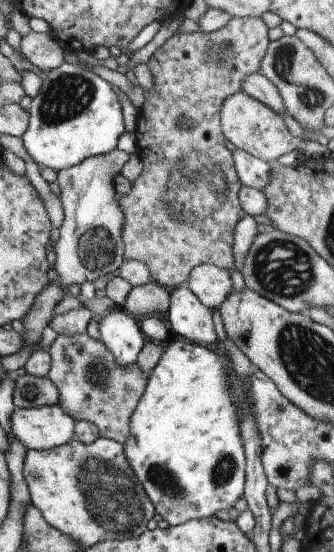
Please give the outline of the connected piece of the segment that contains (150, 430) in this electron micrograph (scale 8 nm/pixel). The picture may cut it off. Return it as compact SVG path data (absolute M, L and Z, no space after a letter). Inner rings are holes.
M177 339L170 342L161 354L159 361L150 371L146 378L144 392L141 394L135 409L132 411L129 420L129 435L122 445L124 456L127 458L135 477L144 489L145 495L153 504L154 511L166 521L169 526L178 526L189 520L198 520L201 518L210 518L217 511L224 509L227 511L233 506L233 503L242 497L244 490L244 467L246 466L244 458L244 449L242 446L238 415L234 406L234 399L228 386L228 376L230 375L230 367L224 362L224 359L217 355L217 352L206 349L202 344L193 342L187 343L183 339Z

